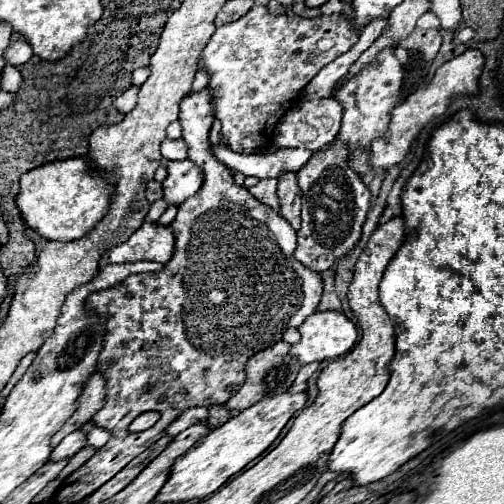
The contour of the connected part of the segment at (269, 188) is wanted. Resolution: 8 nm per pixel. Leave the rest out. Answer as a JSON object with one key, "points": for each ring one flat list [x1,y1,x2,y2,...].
{"points":[[264,178,256,186,250,188,252,196,256,196,262,204,270,206,274,212,280,212,280,202,276,194,276,178]]}

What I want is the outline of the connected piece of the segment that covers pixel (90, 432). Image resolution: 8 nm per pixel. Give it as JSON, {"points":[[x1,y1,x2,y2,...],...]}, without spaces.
{"points":[[86,422,80,430,86,434,88,446,94,446,94,448,102,448,102,444,108,442,108,438,110,438,110,432,100,428,100,426,96,426,94,422]]}

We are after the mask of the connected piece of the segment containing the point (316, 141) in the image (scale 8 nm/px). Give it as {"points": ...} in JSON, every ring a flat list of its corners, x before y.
{"points":[[332,96,322,98,322,100,300,100,296,106,288,108,284,118,280,118,280,122,276,124,276,130,272,134,272,142,278,148,294,146,294,148,318,150,336,138,336,134,340,130,342,114,344,114,344,108]]}

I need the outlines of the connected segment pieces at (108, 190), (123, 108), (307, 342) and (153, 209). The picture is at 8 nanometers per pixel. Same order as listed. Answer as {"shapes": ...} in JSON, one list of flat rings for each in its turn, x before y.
{"shapes":[[[68,158,48,162,20,178,20,194,16,198,18,210,26,224,46,240,70,242,88,234,108,212,112,198,112,182,96,170,88,158]],[[130,86,120,98,116,98,116,102,112,102,114,104,114,108,118,110,118,112,122,112,122,114,126,114,126,112,130,112,134,106,136,106,136,96,138,96,138,88,136,86]],[[314,312,298,330,302,338,290,350,300,364,338,358,346,354,358,338,354,322,342,312]],[[160,199,151,204,150,209,145,217,145,222,154,222,157,221,158,218,163,214,163,212,168,208,170,204,168,204,163,199]]]}

